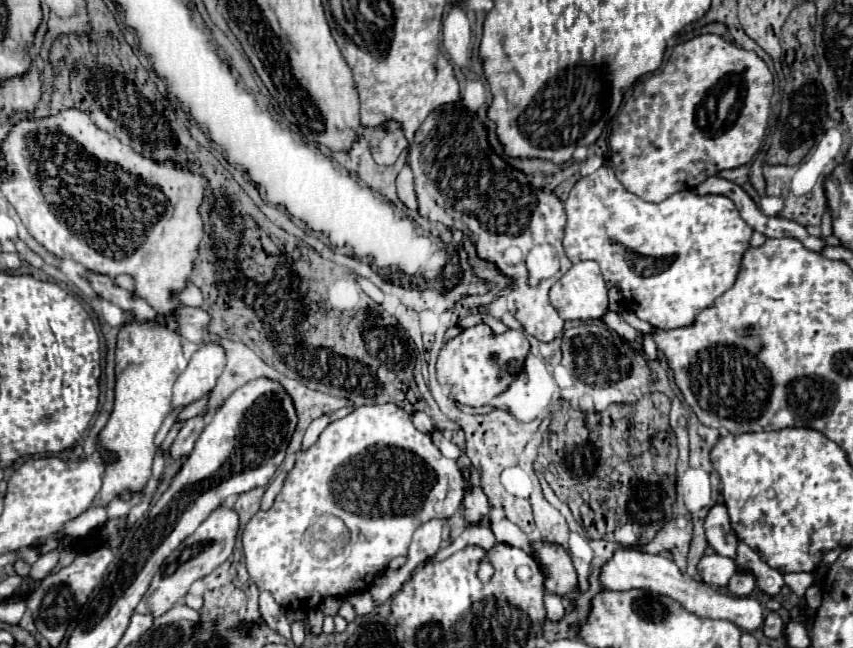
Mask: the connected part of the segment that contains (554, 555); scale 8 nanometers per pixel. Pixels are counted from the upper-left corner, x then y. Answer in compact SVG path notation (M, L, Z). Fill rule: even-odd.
M541 539L533 541L535 557L541 559L541 563L547 567L545 573L545 589L567 597L569 591L577 587L577 573L573 569L569 553L559 545L549 545Z

